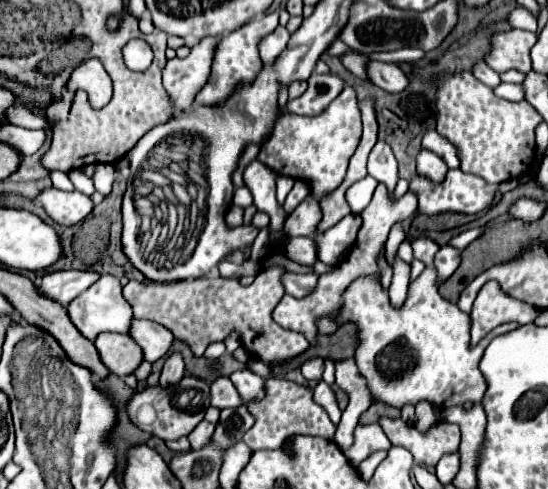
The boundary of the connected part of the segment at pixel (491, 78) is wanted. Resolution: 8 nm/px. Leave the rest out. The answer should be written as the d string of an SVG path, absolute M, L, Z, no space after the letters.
M481 61L481 63L477 63L477 65L473 67L473 75L475 75L481 83L485 83L485 85L489 85L489 87L497 87L497 85L501 83L499 73L495 73L485 61Z

